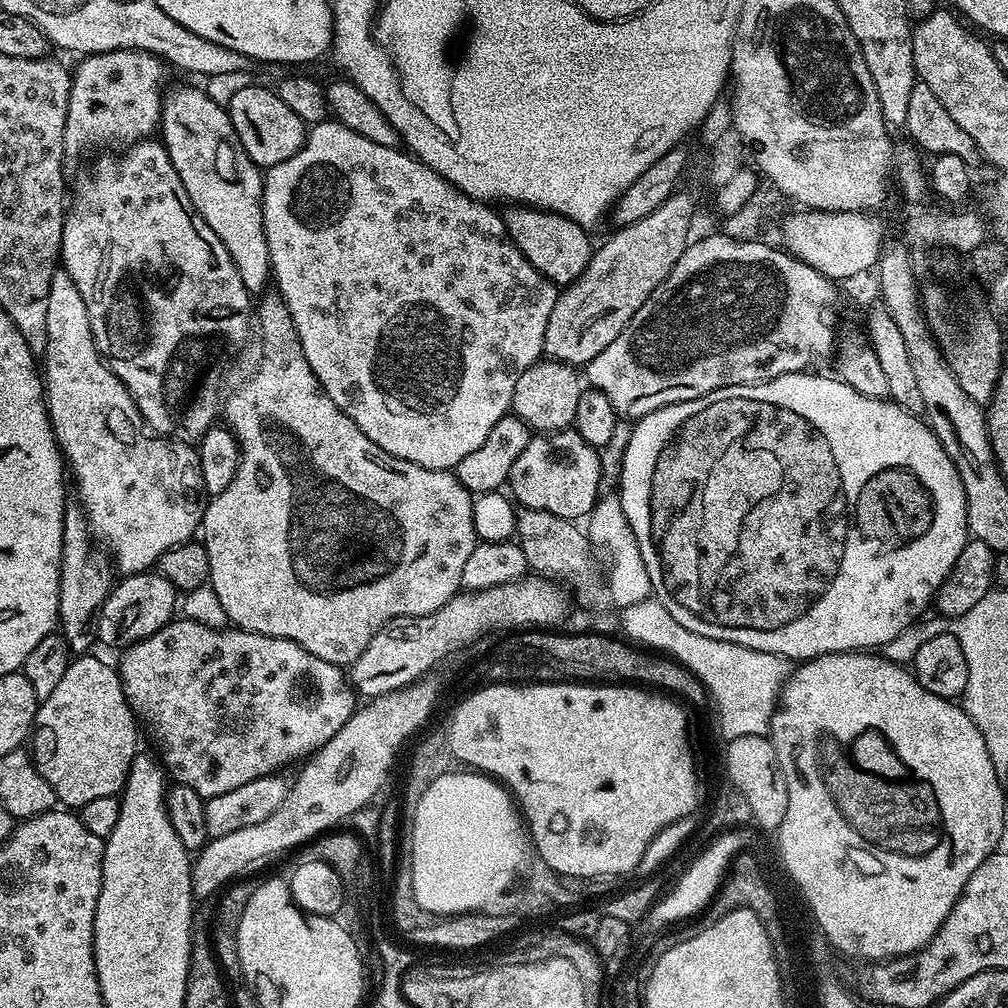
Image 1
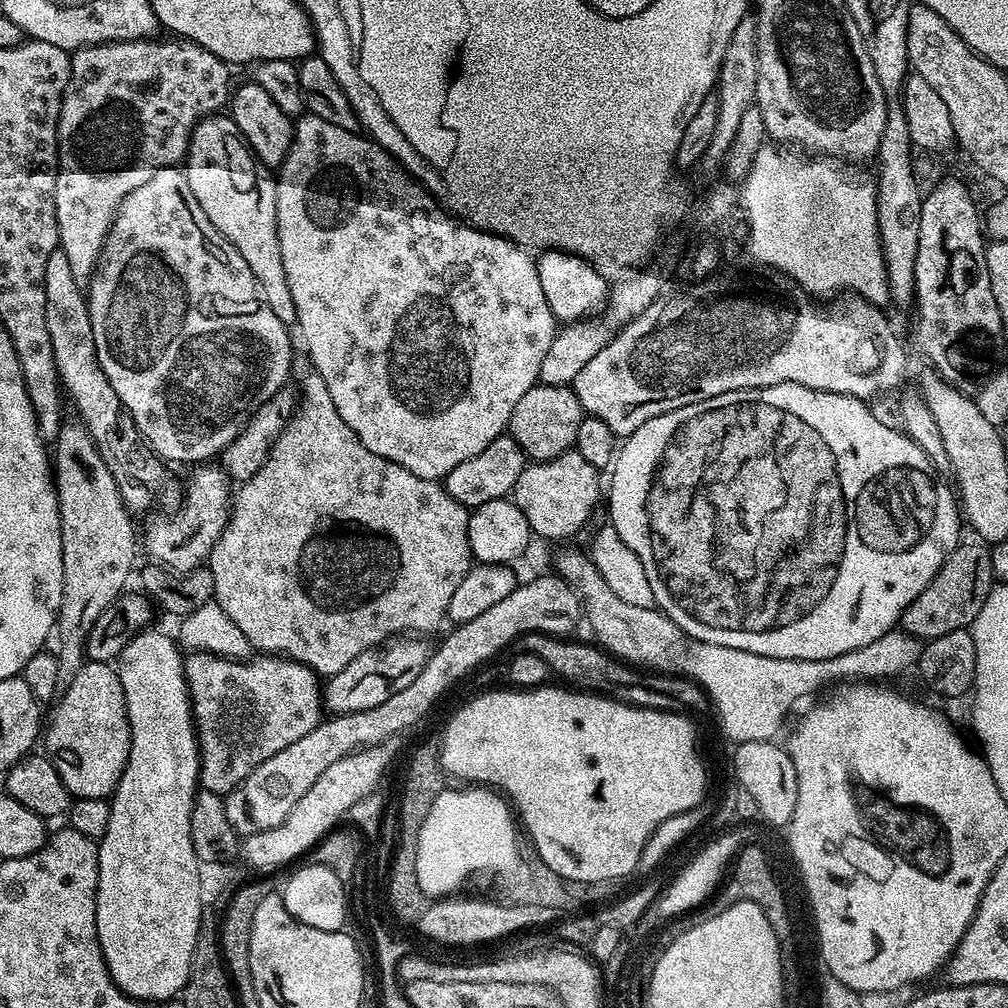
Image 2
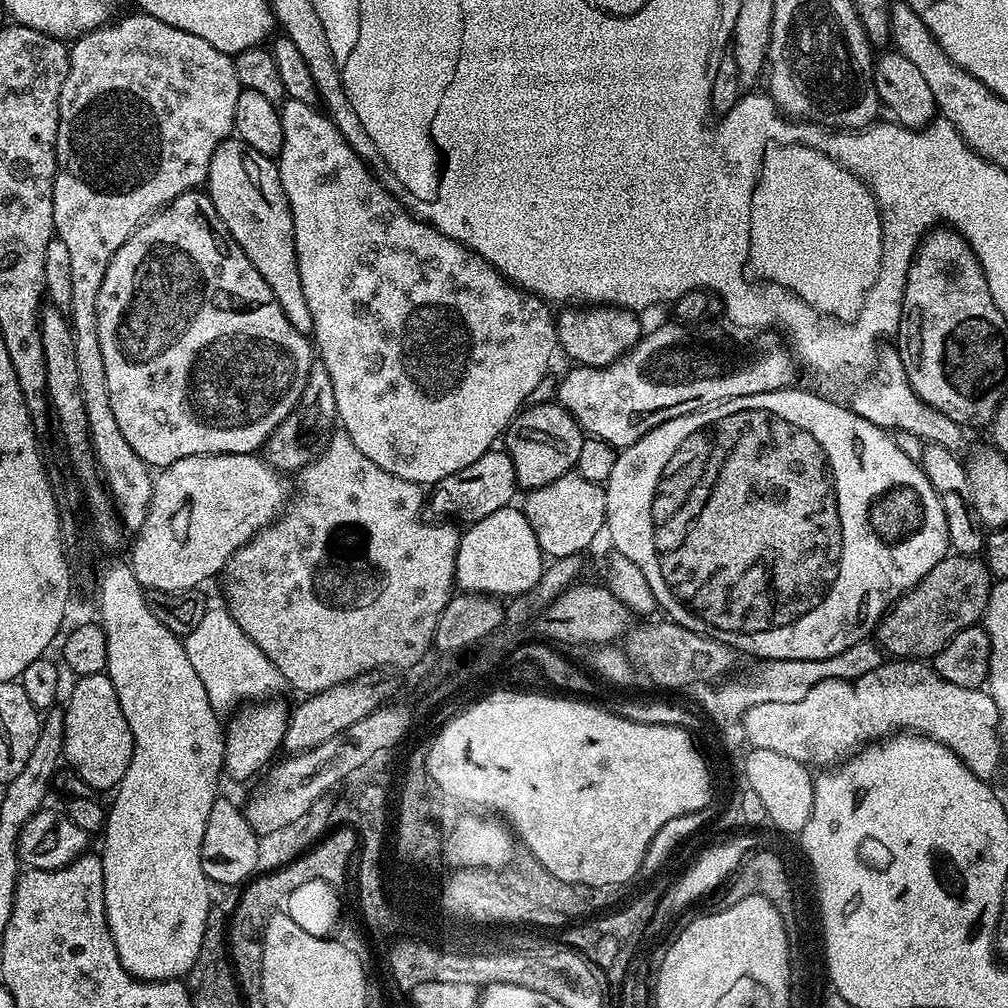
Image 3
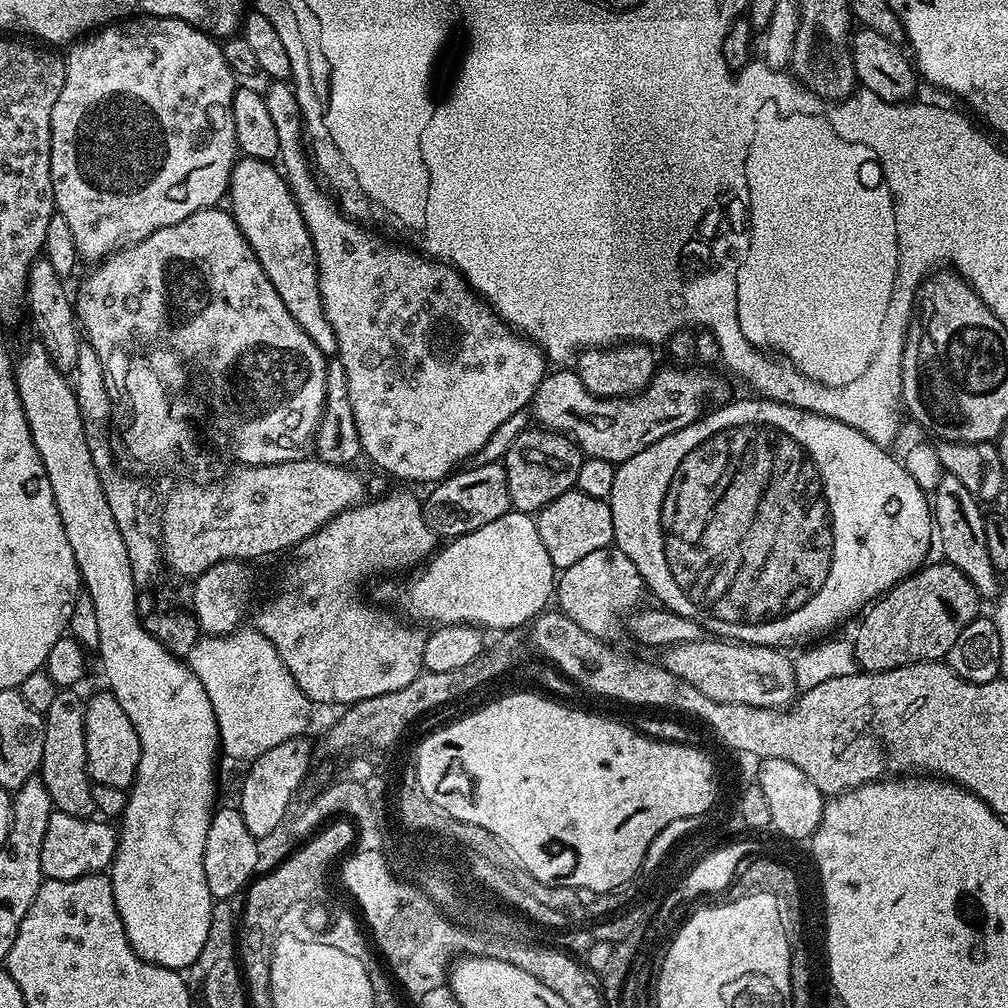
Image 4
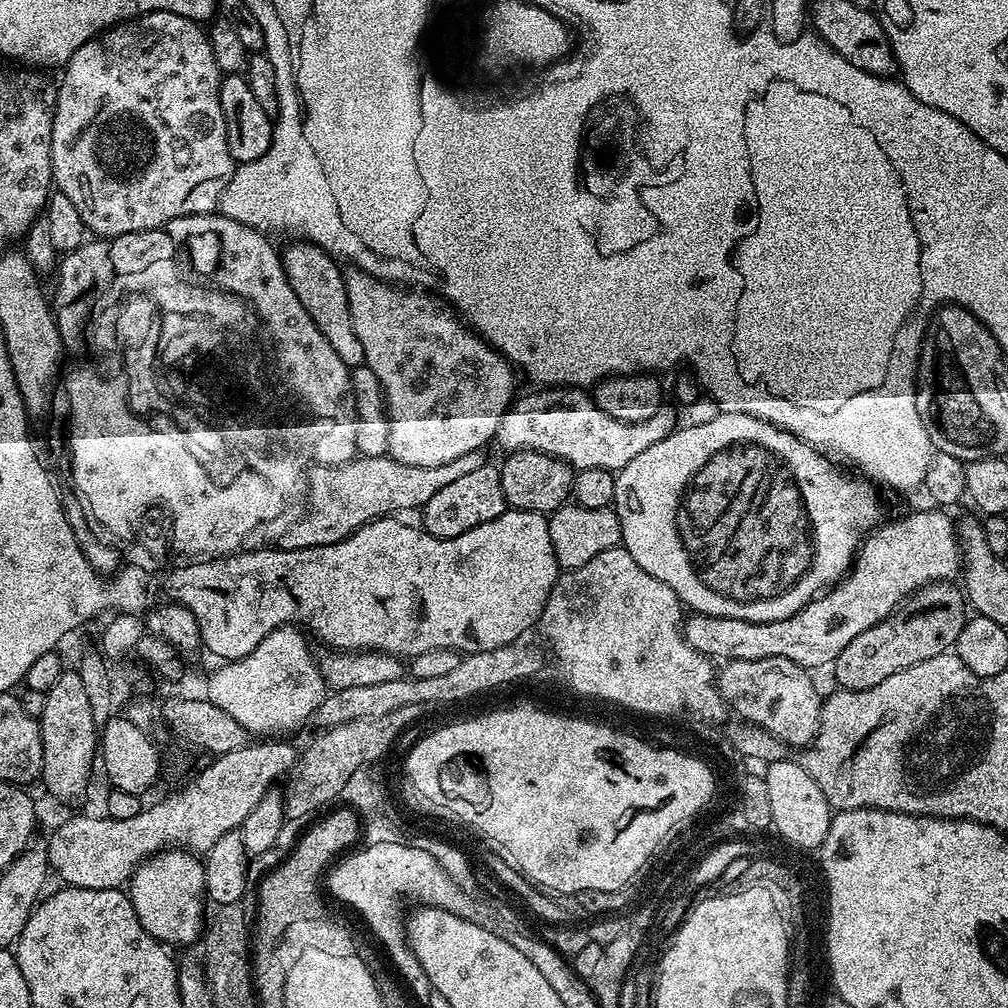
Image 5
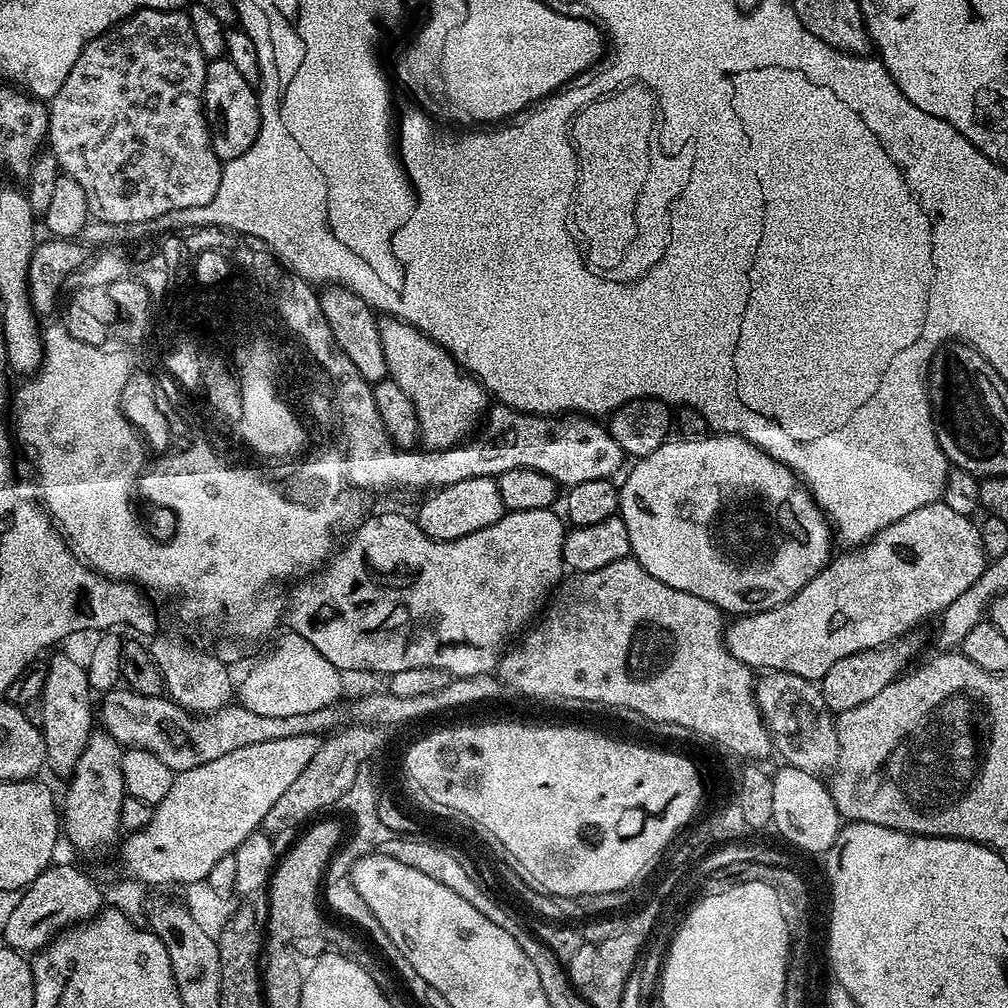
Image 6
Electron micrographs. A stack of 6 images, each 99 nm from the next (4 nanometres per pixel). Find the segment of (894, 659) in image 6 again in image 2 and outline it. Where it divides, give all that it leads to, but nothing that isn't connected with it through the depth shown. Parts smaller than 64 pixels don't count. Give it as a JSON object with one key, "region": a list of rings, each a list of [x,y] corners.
{"region":[[[961,543],[948,555],[946,562],[934,574],[934,578],[910,602],[905,612],[900,613],[899,627],[921,642],[938,638],[942,634],[950,634],[950,630],[971,629],[974,618],[978,618],[978,610],[984,609],[986,598],[994,587],[990,570],[990,554],[983,543]]]}

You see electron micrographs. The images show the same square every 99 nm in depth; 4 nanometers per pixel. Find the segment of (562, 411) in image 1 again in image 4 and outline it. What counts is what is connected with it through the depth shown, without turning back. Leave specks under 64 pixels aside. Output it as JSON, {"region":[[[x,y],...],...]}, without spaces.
{"region":[[[532,426],[511,442],[502,463],[506,470],[506,486],[510,486],[510,502],[517,512],[535,514],[554,498],[576,488],[578,470],[582,470],[585,455],[563,432],[553,432],[543,426]]]}

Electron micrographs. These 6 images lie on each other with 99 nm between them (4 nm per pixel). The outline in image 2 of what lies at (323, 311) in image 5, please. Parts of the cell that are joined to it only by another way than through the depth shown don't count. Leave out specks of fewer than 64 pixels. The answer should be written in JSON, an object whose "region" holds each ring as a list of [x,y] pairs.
{"region":[[[228,114],[206,116],[196,125],[188,143],[187,164],[190,190],[194,190],[194,198],[198,198],[198,206],[202,206],[206,218],[214,222],[214,230],[218,230],[218,234],[222,234],[222,238],[242,254],[260,286],[260,295],[278,322],[295,325],[294,298],[290,295],[290,286],[286,286],[282,250],[278,250],[276,180],[273,173],[253,156]]]}

